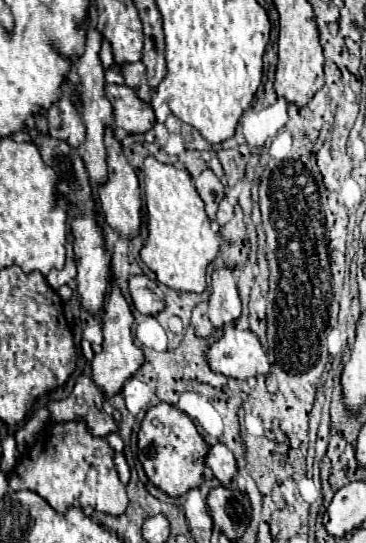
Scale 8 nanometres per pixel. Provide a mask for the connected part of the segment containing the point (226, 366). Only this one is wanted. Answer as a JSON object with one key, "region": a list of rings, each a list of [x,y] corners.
{"region":[[[226,328],[222,338],[208,344],[206,362],[212,372],[236,380],[266,374],[270,368],[256,334],[236,328]]]}

